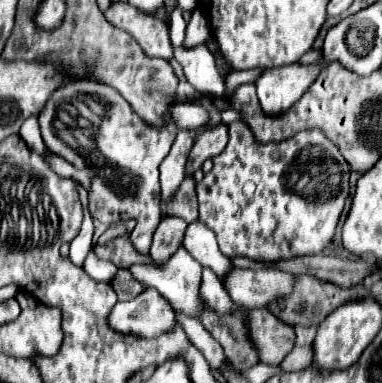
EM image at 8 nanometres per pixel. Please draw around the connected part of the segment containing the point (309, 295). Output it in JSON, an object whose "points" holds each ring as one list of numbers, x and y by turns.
{"points":[[296,276,296,284,292,288,292,294,276,298,268,304,270,310,275,316,280,317,285,323,293,325,296,334,295,345,303,346,311,344,316,336,318,324,338,306,350,302,350,300,360,300,366,296,364,286,360,288,336,288,336,284,324,284,320,280,316,280,314,276]]}

